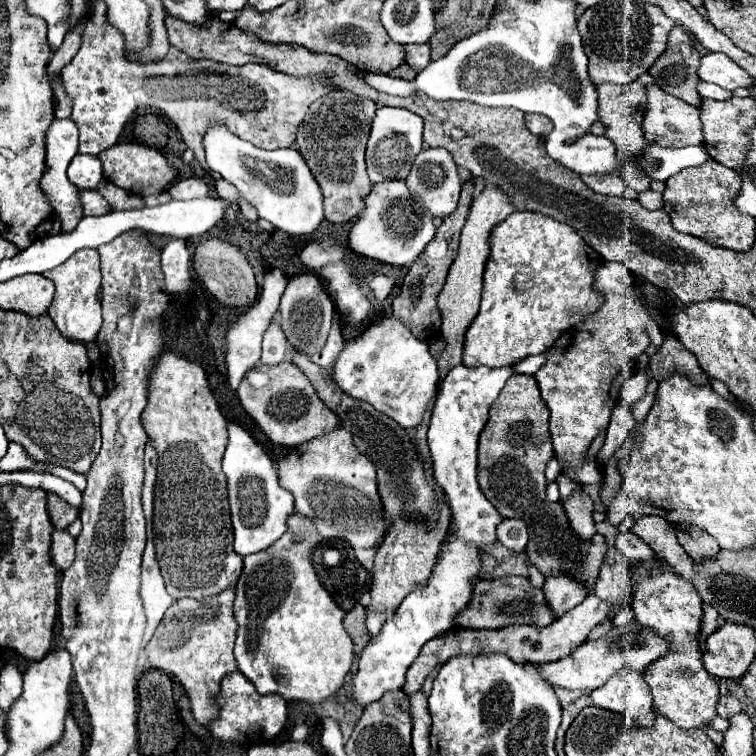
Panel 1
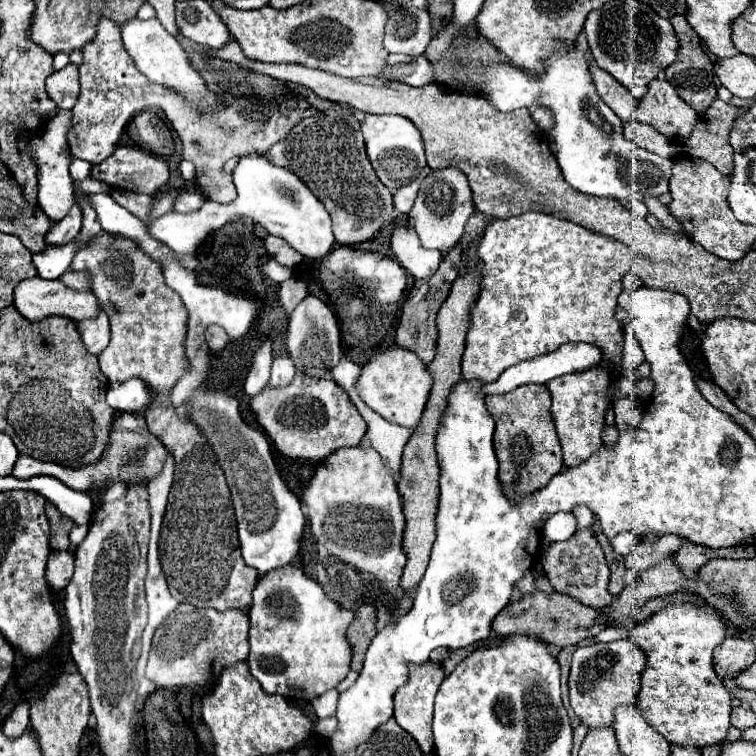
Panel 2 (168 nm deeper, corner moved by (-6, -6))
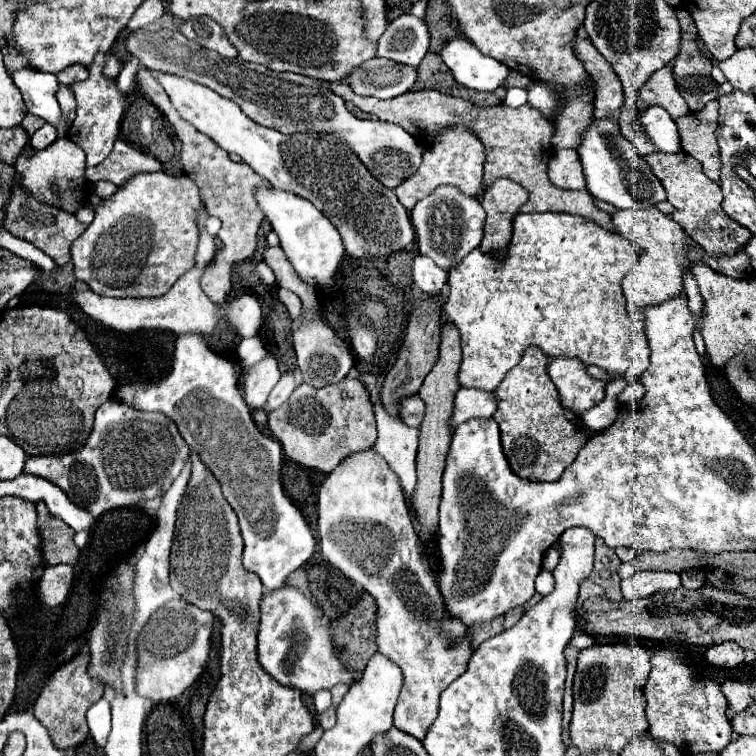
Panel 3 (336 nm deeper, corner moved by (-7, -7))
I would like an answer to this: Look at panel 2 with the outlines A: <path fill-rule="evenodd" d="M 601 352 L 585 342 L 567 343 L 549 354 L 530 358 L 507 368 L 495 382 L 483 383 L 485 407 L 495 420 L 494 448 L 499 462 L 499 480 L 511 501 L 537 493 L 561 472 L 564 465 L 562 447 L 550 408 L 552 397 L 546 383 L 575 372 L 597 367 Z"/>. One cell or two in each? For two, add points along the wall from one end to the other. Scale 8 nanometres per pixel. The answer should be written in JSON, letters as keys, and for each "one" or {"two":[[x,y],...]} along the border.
{"A":{"two":[[545,384],[522,383],[511,391],[506,391],[502,394],[486,395]]}}

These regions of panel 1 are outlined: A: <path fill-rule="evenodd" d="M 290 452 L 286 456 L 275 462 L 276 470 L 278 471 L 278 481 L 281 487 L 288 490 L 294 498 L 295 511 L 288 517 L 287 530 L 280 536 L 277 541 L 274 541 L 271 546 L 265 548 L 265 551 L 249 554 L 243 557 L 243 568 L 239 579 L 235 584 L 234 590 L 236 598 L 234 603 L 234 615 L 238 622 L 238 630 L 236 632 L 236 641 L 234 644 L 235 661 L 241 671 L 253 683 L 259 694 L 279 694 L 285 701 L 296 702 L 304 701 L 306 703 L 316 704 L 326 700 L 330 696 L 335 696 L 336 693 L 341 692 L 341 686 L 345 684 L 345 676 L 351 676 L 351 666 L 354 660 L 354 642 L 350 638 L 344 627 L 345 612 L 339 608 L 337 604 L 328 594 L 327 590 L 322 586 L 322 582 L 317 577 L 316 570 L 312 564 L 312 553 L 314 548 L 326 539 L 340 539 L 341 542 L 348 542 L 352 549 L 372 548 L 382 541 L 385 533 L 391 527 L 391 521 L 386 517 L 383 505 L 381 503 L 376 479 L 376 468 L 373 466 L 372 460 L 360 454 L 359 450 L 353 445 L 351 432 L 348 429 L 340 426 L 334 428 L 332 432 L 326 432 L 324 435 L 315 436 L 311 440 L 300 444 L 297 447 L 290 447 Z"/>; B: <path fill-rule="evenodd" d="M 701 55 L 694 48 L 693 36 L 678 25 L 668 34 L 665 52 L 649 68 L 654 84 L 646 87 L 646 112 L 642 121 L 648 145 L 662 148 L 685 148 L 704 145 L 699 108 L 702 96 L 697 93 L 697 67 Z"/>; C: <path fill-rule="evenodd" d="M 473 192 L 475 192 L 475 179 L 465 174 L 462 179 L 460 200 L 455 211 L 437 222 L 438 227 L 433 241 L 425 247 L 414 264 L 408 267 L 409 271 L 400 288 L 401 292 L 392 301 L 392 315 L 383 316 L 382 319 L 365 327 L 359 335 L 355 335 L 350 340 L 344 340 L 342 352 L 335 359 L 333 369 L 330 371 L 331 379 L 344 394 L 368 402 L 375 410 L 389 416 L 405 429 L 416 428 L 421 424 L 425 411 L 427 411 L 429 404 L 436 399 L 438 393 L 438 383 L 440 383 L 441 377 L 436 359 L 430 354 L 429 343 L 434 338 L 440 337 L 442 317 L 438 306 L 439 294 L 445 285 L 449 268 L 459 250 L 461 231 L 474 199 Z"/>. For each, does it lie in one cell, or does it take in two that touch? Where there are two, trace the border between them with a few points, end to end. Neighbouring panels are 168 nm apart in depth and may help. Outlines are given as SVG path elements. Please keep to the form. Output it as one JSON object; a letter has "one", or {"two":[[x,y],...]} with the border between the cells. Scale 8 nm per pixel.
{"A":{"two":[[295,511],[305,515],[313,523],[321,539]]},"B":{"two":[[655,83],[668,93],[697,107]]},"C":{"two":[[391,315],[394,315],[416,337],[428,343]]}}

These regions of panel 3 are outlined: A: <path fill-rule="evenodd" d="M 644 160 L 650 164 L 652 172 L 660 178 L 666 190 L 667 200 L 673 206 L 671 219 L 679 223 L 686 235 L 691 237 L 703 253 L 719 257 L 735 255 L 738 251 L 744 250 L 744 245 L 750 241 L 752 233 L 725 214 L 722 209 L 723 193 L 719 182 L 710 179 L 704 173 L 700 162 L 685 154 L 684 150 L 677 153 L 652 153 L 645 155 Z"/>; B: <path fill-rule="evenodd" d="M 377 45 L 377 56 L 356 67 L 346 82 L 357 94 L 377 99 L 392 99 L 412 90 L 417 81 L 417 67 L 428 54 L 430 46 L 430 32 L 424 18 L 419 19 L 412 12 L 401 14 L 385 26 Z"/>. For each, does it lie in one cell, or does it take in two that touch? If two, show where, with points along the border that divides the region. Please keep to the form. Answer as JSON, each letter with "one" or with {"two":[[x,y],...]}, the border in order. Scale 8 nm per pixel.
{"A":"one","B":{"two":[[376,56],[391,58],[416,68]]}}

